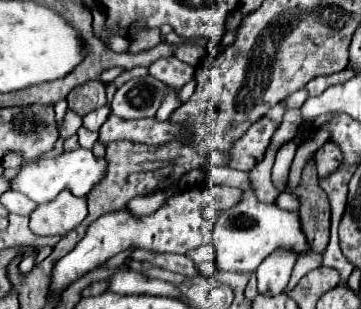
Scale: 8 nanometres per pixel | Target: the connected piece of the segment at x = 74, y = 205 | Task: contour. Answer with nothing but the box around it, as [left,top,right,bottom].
[30,191,88,235]

